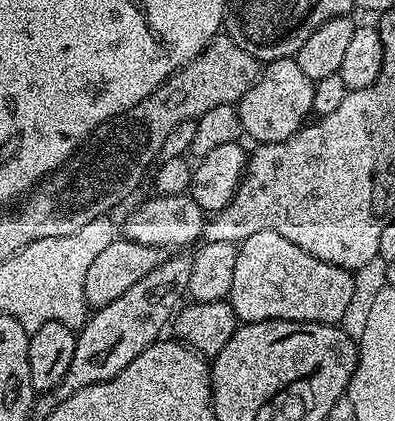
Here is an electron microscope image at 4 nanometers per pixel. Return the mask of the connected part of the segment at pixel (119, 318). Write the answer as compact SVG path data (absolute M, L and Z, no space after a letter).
M164 257L159 266L153 268L153 272L149 272L149 276L137 280L133 288L121 292L121 296L113 300L113 304L98 307L78 331L73 364L65 380L59 385L58 397L65 399L74 390L80 390L117 376L126 366L133 364L133 360L137 360L137 356L141 356L145 348L160 341L162 334L159 333L166 326L168 329L169 323L174 319L184 301L182 298L185 298L184 291L189 284L190 275L190 257Z

